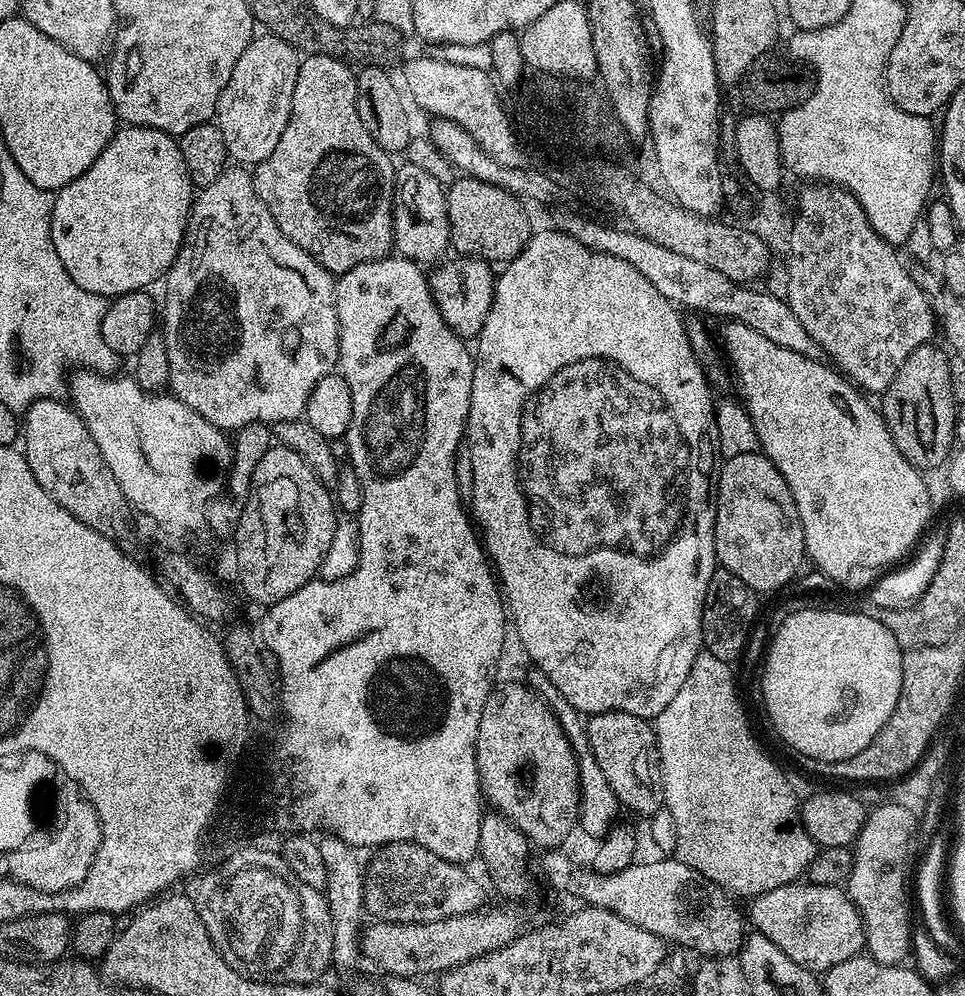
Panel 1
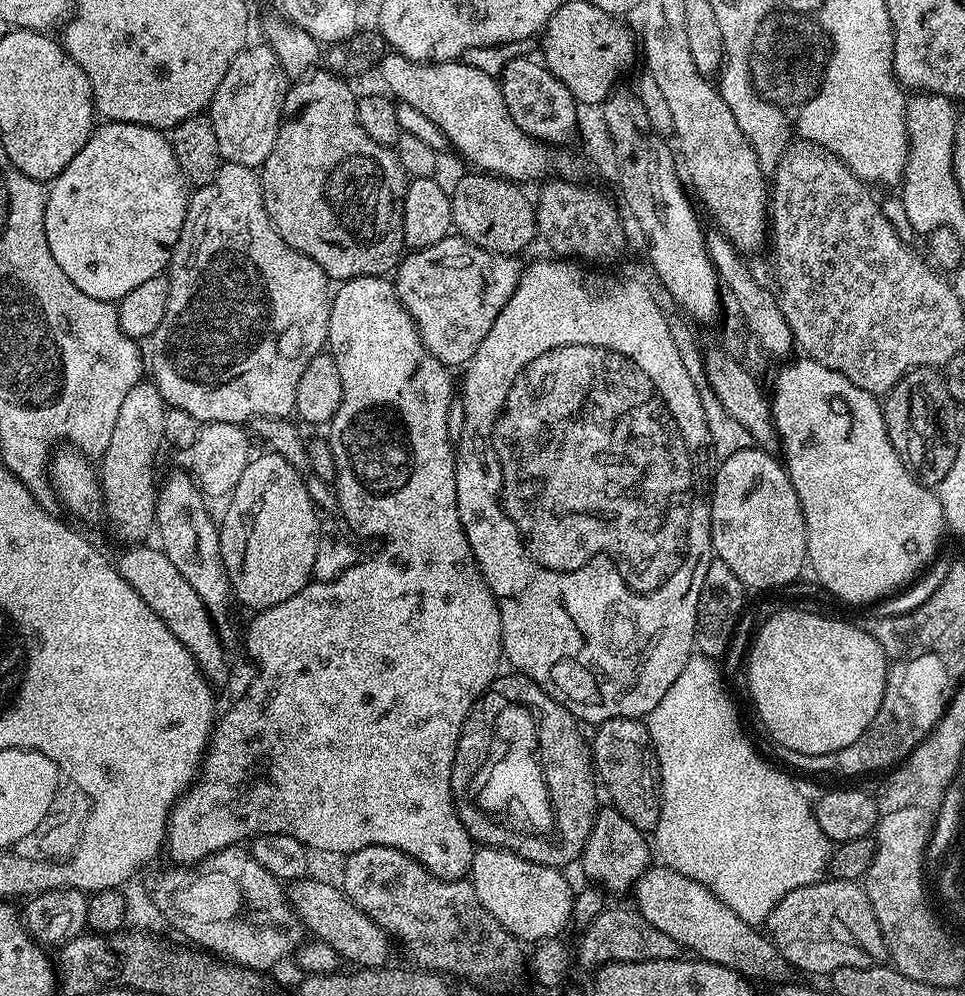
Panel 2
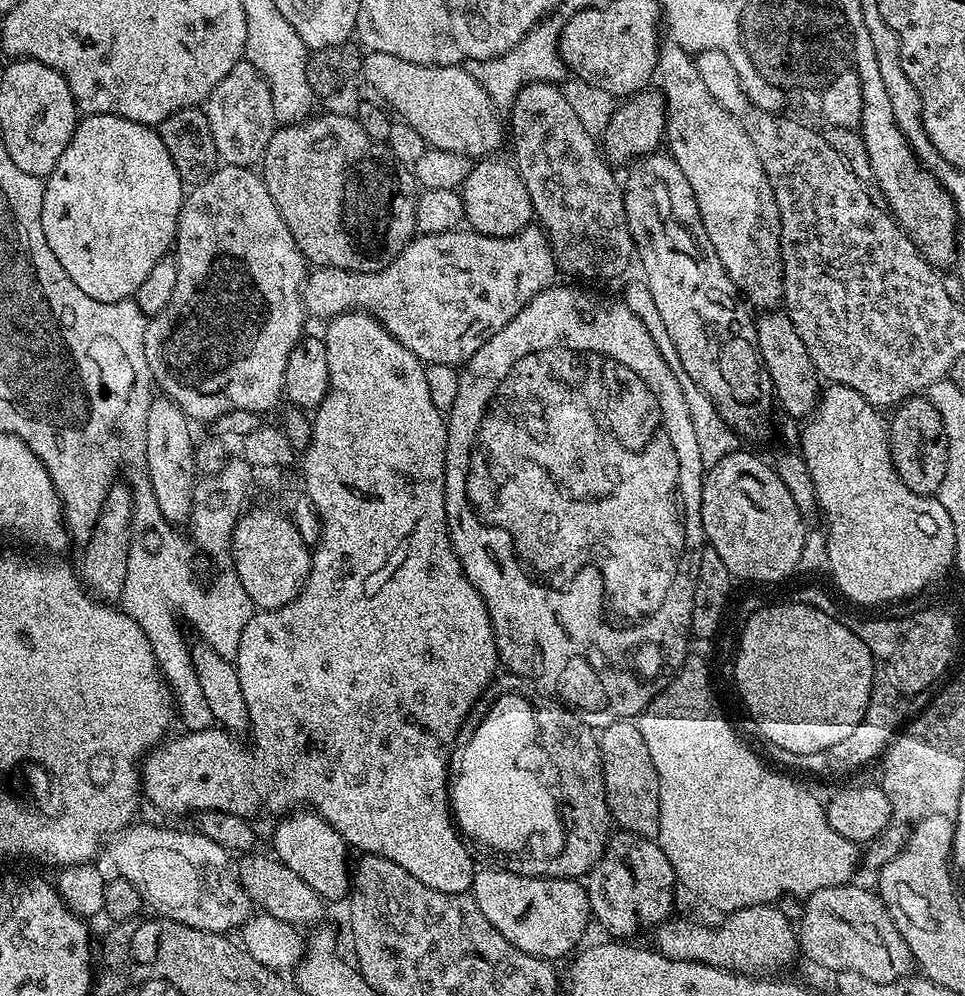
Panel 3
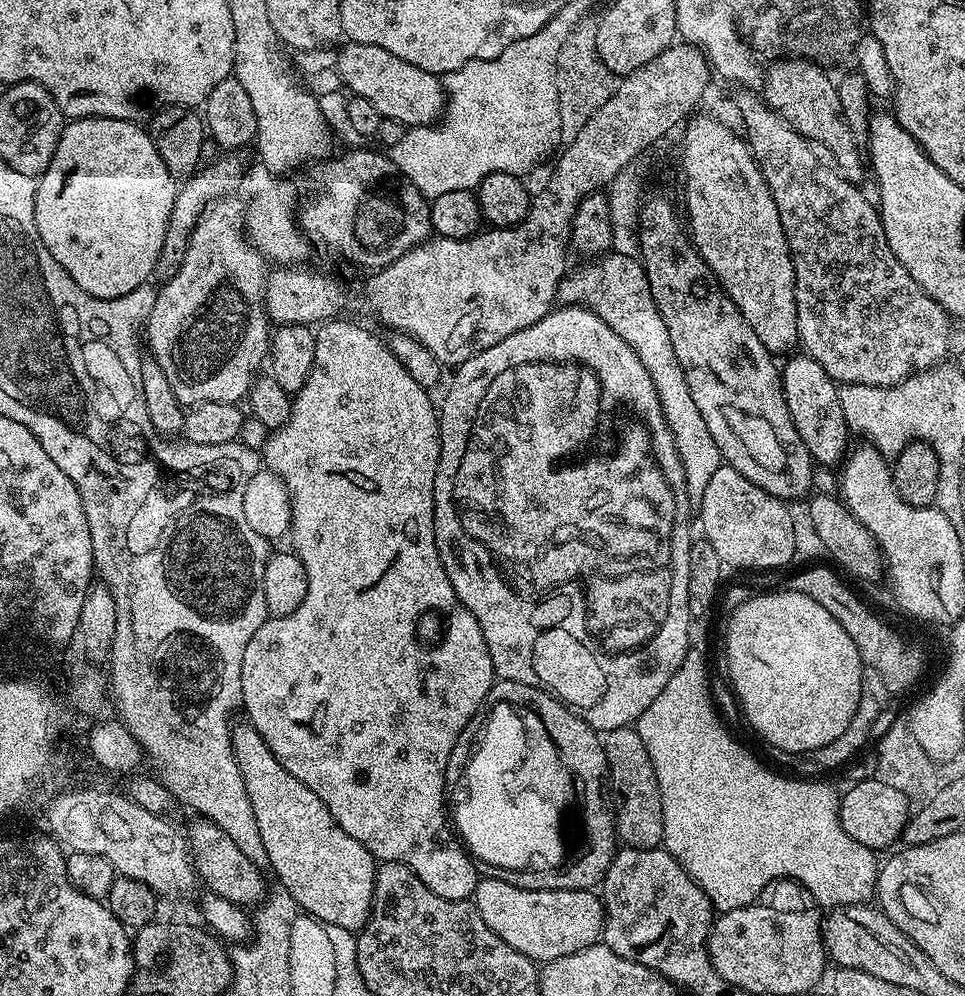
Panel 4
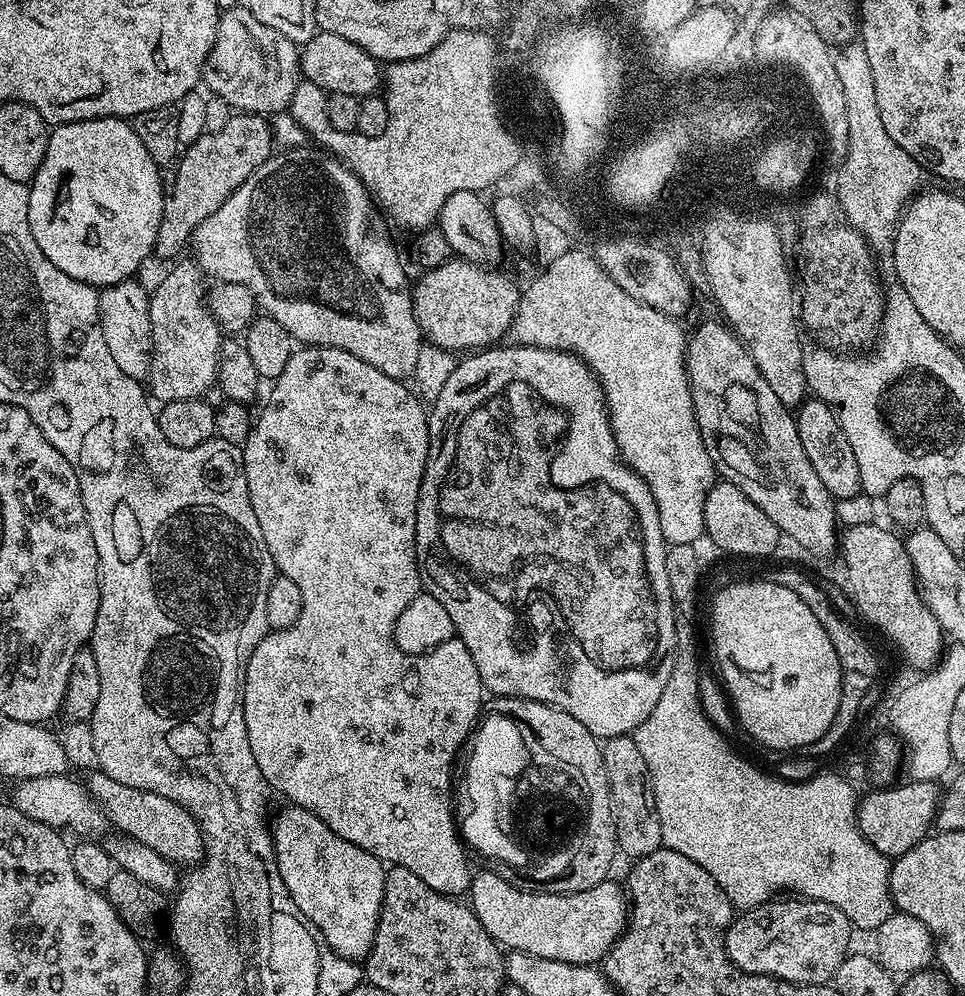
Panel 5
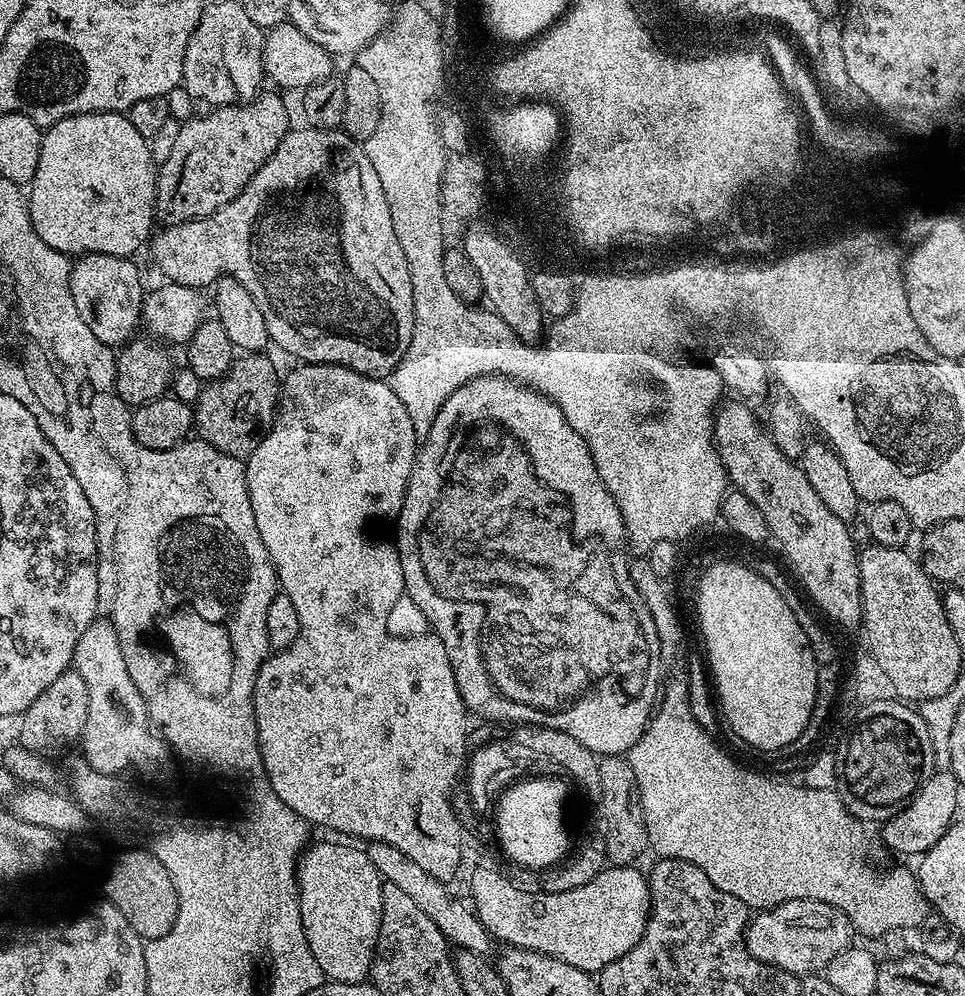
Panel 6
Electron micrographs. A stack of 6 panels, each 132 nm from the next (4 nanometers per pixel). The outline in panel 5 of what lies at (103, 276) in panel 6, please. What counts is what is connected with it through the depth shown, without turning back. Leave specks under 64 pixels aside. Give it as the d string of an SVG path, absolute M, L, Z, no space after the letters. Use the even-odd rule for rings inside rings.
M139 279L123 280L100 292L100 325L110 349L110 358L130 378L141 382L149 379L152 371L152 327L150 326L150 292L139 284Z

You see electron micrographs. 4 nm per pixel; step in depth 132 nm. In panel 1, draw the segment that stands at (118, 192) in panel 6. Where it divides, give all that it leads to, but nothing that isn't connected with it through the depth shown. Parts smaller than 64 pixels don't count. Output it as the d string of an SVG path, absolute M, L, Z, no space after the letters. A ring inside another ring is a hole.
M121 127L112 135L112 140L106 146L106 150L102 150L102 154L98 154L98 158L94 158L94 166L90 166L90 170L86 170L86 174L78 174L78 178L74 178L74 182L70 182L65 188L61 188L55 193L52 201L52 221L50 222L54 250L58 250L58 258L62 262L62 266L66 266L66 274L70 274L70 278L74 278L74 282L78 282L78 286L82 286L82 290L86 290L90 294L115 298L127 292L142 292L151 289L153 287L151 284L156 279L157 283L171 268L174 258L182 246L184 231L188 229L188 215L192 212L193 199L194 185L186 170L186 162L182 162L182 150L177 137L169 136L167 132L153 128Z

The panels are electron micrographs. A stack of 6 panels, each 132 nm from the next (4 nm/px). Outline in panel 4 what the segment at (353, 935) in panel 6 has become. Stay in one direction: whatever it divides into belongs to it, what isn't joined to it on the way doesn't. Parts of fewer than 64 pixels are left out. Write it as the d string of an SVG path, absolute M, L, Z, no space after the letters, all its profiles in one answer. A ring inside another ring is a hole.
M251 722L237 723L232 729L232 749L236 755L236 765L244 779L246 794L254 806L254 818L258 822L258 834L262 834L262 846L267 863L272 863L276 876L280 879L279 887L292 895L296 905L319 920L321 924L329 929L345 928L348 934L359 933L368 917L372 915L372 891L376 888L377 861L362 846L362 842L354 842L338 822L326 810L322 798L310 790L266 746L262 734Z

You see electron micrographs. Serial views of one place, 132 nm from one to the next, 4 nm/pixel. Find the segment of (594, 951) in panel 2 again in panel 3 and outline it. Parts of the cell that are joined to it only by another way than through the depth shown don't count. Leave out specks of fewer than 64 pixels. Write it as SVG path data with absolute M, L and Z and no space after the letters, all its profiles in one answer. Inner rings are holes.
M759 904L729 912L717 928L707 928L704 924L691 924L688 920L669 918L656 925L655 951L671 960L698 962L706 966L721 968L727 972L740 972L743 976L761 978L780 974L795 962L800 952L797 929L772 904Z

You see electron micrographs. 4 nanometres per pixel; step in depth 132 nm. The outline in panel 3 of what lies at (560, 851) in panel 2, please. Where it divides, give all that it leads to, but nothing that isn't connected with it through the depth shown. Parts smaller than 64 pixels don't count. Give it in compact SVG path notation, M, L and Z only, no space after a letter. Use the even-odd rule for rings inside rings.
M547 694L536 696L541 714L541 727L548 752L552 760L559 765L563 773L564 792L568 792L567 843L562 853L553 860L536 861L529 859L527 875L567 876L584 878L593 866L600 861L600 855L608 844L610 835L610 817L606 790L604 789L604 771L600 757L600 742L597 733L588 724L583 724L580 717L571 708L557 702Z

